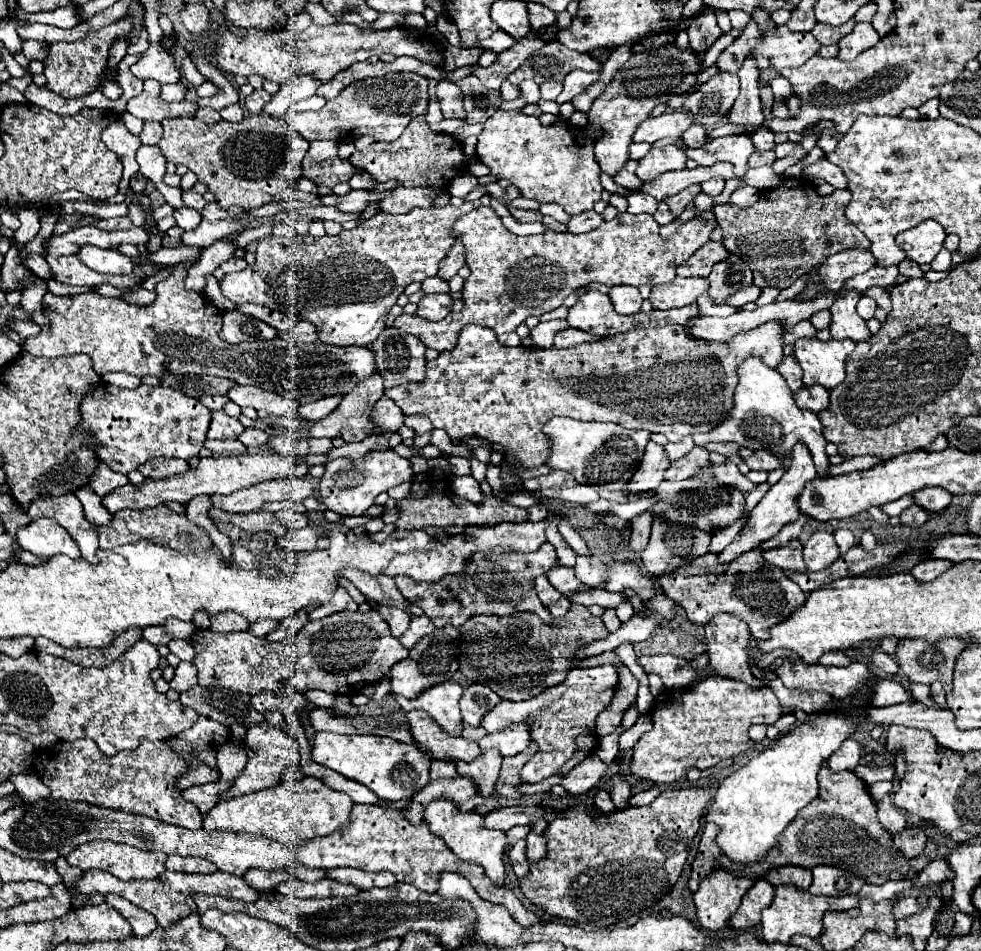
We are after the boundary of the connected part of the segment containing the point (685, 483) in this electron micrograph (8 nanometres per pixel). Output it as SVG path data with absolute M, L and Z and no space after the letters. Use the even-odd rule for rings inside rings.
M691 476L679 482L663 480L661 486L655 490L655 498L657 504L651 508L653 518L661 514L663 518L667 518L667 522L675 522L681 526L695 526L699 530L703 528L709 534L711 534L711 526L727 528L737 520L741 520L745 512L745 494L741 490L729 490L717 478L703 480L699 476Z

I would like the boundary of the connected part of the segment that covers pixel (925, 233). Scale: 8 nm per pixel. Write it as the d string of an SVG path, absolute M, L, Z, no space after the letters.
M925 220L915 228L909 228L905 232L899 232L895 242L897 246L917 264L929 264L937 256L937 252L943 248L945 230L935 220Z

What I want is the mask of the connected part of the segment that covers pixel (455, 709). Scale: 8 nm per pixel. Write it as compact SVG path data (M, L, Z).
M441 682L439 686L431 686L431 690L425 690L419 698L407 700L407 698L397 698L397 704L405 710L425 710L435 718L435 722L451 736L461 736L463 732L463 720L461 720L461 710L459 710L459 698L463 694L463 688L453 682Z

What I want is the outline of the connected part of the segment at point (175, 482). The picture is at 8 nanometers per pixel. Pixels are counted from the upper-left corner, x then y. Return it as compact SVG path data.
M241 454L241 456L209 456L201 458L195 470L189 470L187 474L179 474L173 478L163 478L163 480L151 480L135 486L127 484L103 498L103 506L115 514L125 508L135 508L135 510L145 510L145 508L155 508L167 502L179 502L187 504L199 494L231 494L235 490L243 490L247 486L253 486L257 482L265 480L275 480L275 478L287 478L293 476L295 468L295 458L291 456L277 456L277 454Z

